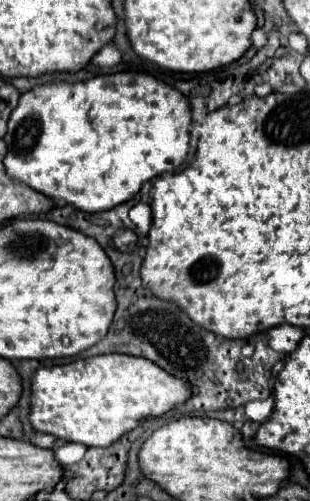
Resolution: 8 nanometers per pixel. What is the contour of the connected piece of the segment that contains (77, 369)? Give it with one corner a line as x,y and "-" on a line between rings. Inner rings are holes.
102,354
62,366
38,368
32,376
28,422
36,432
84,446
108,446
148,416
160,416
190,396
184,380
162,372
144,358

